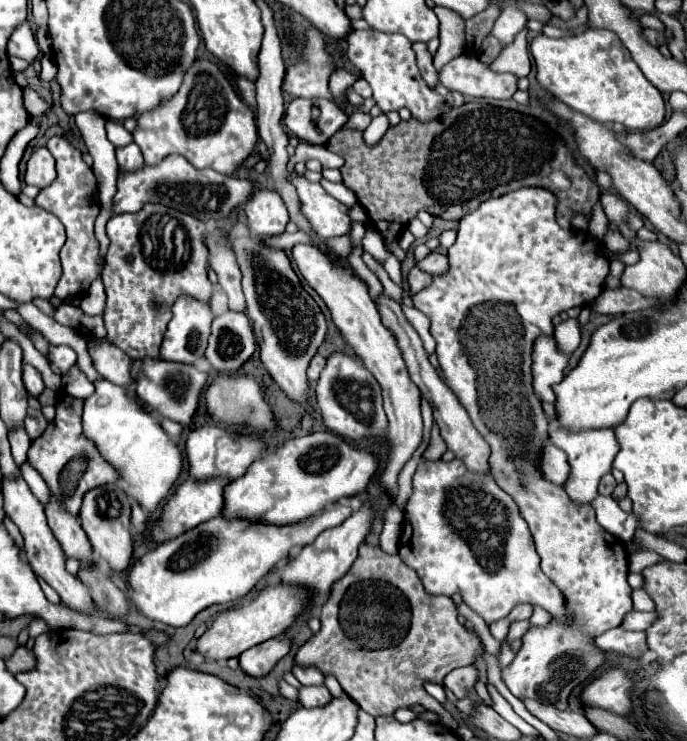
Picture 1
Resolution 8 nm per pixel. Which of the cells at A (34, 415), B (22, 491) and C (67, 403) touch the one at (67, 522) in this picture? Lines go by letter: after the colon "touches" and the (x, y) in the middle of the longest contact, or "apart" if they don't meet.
A: apart
B: touches (53, 533)
C: touches (64, 506)

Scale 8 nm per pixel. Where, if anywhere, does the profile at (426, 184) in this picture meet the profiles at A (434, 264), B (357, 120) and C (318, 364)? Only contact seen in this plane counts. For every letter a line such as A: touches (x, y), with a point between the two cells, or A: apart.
A: apart
B: touches (353, 129)
C: apart

